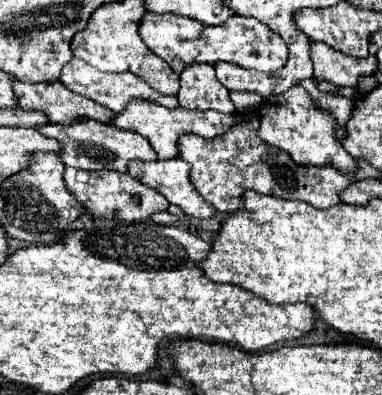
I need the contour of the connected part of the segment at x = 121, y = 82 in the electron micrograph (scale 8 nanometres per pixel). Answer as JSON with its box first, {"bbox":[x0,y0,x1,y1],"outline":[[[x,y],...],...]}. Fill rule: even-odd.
{"bbox":[61,58,177,112],"outline":[[[71,58],[69,64],[65,64],[63,72],[61,72],[61,84],[81,96],[87,96],[91,100],[97,100],[99,104],[111,108],[113,112],[123,112],[123,108],[133,100],[133,98],[141,98],[141,100],[149,100],[155,104],[161,104],[165,108],[177,108],[177,96],[159,96],[159,92],[153,92],[153,88],[149,88],[149,84],[145,84],[139,76],[133,76],[131,72],[123,72],[123,74],[107,74],[101,72],[97,68],[93,68],[91,64],[85,64],[85,60],[81,58]]]}

